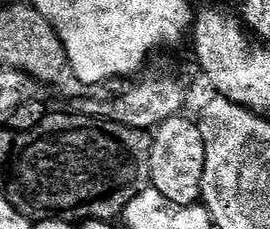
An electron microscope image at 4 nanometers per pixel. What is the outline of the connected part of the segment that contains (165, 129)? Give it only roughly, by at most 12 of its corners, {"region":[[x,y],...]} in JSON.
{"region":[[174,115],[154,128],[151,187],[173,205],[203,194],[205,140]]}

